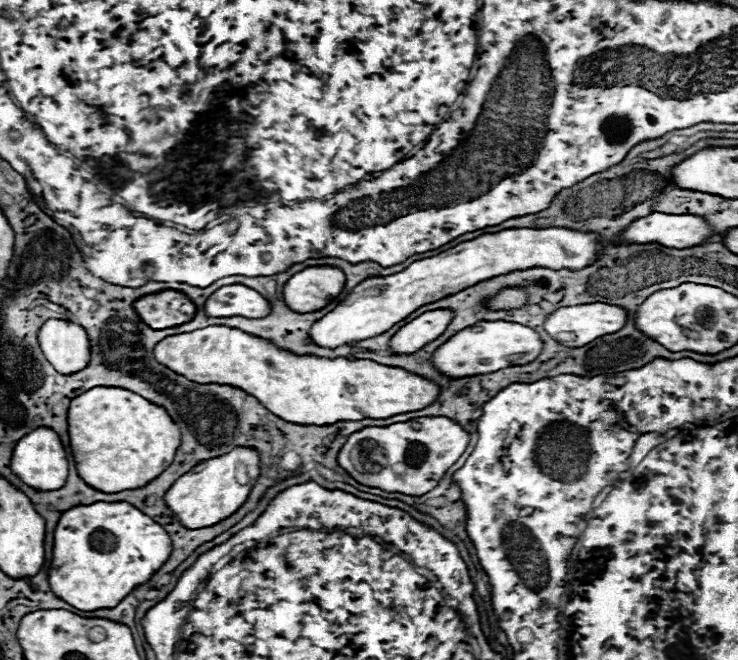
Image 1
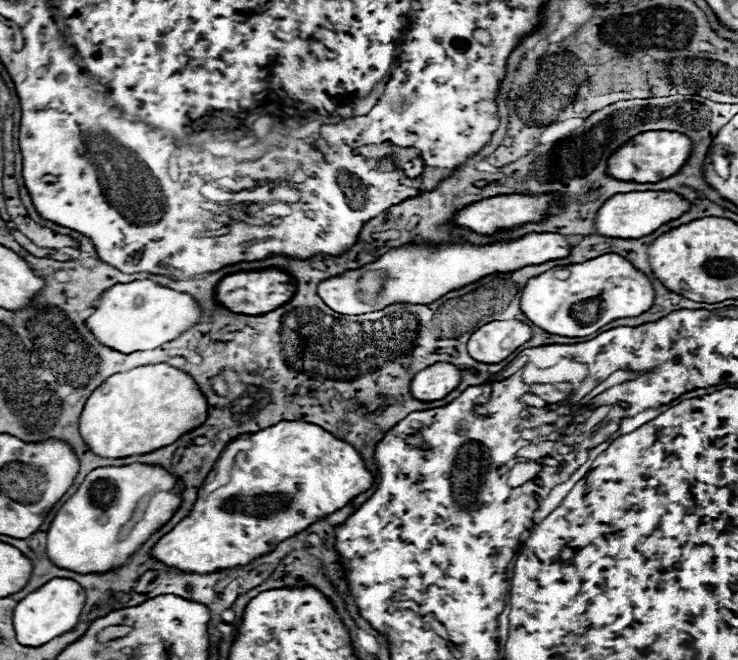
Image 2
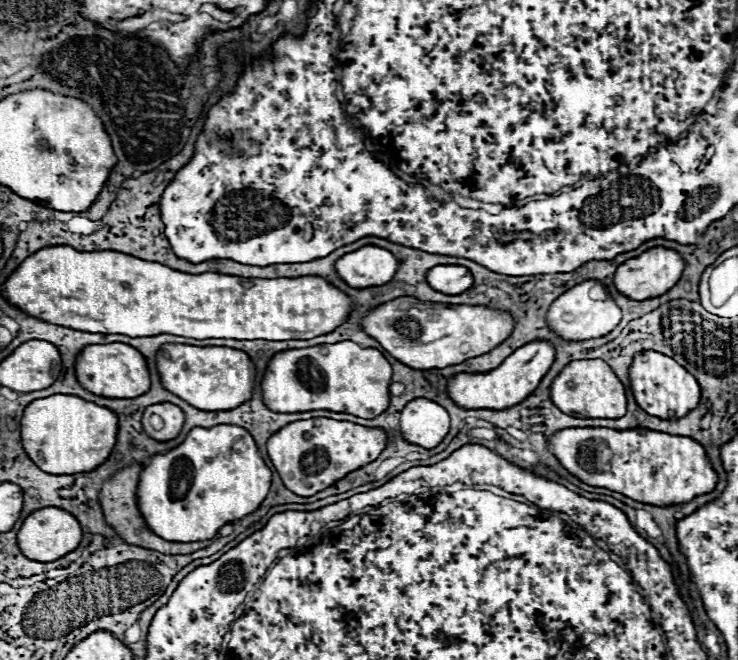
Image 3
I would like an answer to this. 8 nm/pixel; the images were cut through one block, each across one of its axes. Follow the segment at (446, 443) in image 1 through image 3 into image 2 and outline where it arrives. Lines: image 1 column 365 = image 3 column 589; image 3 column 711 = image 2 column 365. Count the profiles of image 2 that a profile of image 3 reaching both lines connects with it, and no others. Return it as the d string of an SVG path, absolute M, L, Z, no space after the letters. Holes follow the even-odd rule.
M282 420L262 432L248 434L248 440L252 442L252 448L240 450L234 456L230 482L212 492L206 492L208 478L204 480L190 514L180 520L168 534L164 534L150 550L154 560L168 568L178 568L186 574L214 574L226 568L246 566L256 558L274 552L280 542L300 534L310 524L344 508L352 498L372 488L376 480L354 446L332 436L324 428L318 428L316 424Z

